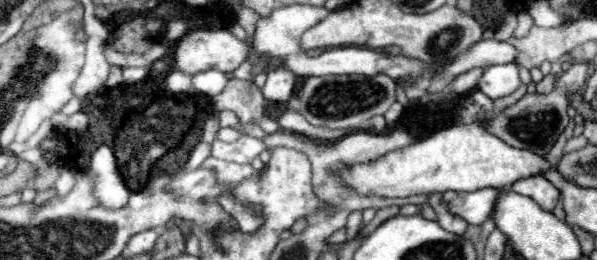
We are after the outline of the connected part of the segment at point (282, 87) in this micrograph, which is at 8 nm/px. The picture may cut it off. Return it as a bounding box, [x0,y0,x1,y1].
[262,68,296,102]

